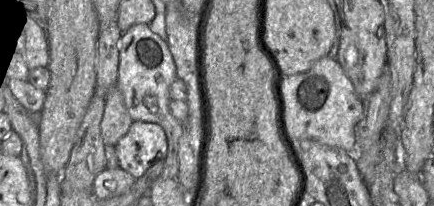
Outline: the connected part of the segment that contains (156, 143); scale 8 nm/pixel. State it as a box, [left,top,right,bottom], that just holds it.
[114,121,168,179]

